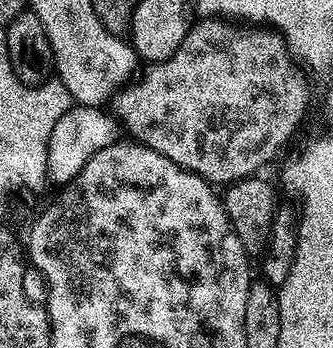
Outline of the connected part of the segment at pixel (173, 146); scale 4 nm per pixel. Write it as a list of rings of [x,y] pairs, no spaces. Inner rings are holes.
[[[203,17],[198,21],[192,22],[189,33],[185,33],[185,41],[169,57],[160,63],[152,63],[146,68],[143,79],[136,78],[126,87],[120,90],[113,100],[113,114],[121,122],[122,130],[130,136],[134,142],[145,145],[161,157],[169,157],[177,165],[181,165],[194,175],[200,175],[212,185],[230,185],[239,179],[245,179],[256,174],[258,167],[263,167],[287,142],[291,139],[291,134],[299,127],[299,122],[303,119],[303,114],[307,111],[307,106],[311,103],[311,87],[307,84],[307,75],[295,64],[296,56],[291,47],[288,46],[286,39],[278,30],[272,29],[267,25],[244,25],[239,21],[232,21],[227,17]]]

